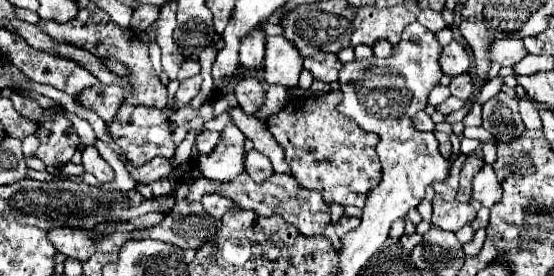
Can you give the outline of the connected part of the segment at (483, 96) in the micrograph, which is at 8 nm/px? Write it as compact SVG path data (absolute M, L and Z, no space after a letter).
M494 77L494 79L488 79L486 81L486 85L482 87L482 91L480 91L480 95L478 97L474 97L474 99L470 99L472 103L486 103L488 99L492 99L492 95L496 95L498 91L500 91L500 85L502 85L502 77Z

